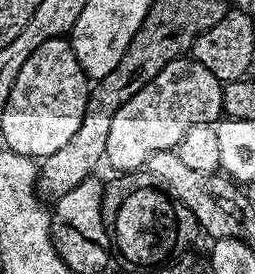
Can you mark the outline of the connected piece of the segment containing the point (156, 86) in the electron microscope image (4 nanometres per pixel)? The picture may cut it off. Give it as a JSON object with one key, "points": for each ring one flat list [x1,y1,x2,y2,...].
{"points":[[183,57,164,65,164,69,160,69,160,73,152,77,152,81,148,81,148,85,144,85,144,89,132,97,132,101,120,105,120,113,112,117,105,162,110,162,118,173,137,171,145,168,152,153,175,150,180,137,184,137,192,125,217,124,223,114,223,86,192,57]]}

